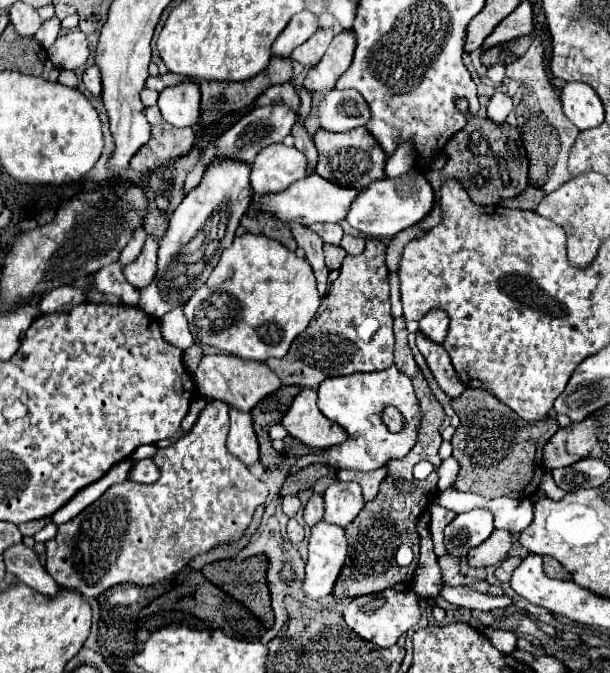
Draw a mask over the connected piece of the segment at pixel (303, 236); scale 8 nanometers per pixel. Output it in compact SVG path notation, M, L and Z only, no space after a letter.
M290 224L290 228L292 228L292 234L294 234L298 246L306 252L306 260L310 262L314 276L316 276L316 282L318 282L318 292L320 292L320 296L324 296L326 288L328 288L328 268L324 264L322 240L318 234L306 230L300 224Z

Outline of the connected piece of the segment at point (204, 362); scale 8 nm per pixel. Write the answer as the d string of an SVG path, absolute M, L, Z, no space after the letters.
M228 354L202 356L192 378L202 396L206 396L208 400L226 402L228 406L242 412L250 412L264 396L276 392L282 386L278 376L274 376L274 372L270 372L270 368L264 362L252 362L252 360L246 362Z

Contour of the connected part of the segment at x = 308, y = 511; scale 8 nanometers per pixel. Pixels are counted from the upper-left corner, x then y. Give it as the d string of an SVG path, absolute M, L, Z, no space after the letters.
M314 494L304 508L304 522L306 522L306 526L312 528L322 520L322 516L324 516L324 500Z

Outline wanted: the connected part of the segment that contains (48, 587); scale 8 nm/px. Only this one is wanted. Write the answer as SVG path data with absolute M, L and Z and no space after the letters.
M14 544L10 548L6 548L4 556L4 564L6 564L6 572L14 574L20 582L28 584L30 588L54 596L58 592L58 584L54 582L54 578L42 568L36 552L24 544Z

